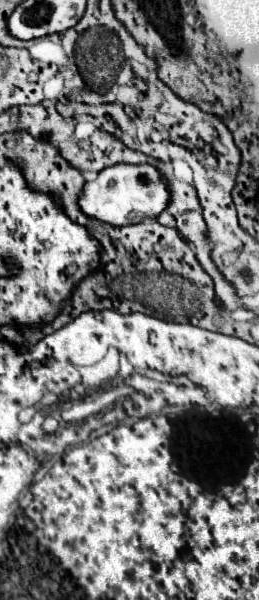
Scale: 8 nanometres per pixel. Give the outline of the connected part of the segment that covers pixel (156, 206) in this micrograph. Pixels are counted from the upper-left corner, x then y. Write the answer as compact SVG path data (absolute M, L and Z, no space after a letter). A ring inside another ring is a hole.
M150 164L108 166L100 170L96 178L84 182L82 192L78 196L78 206L86 216L112 226L128 226L138 224L142 220L152 220L164 210L164 204L168 204L166 180Z

